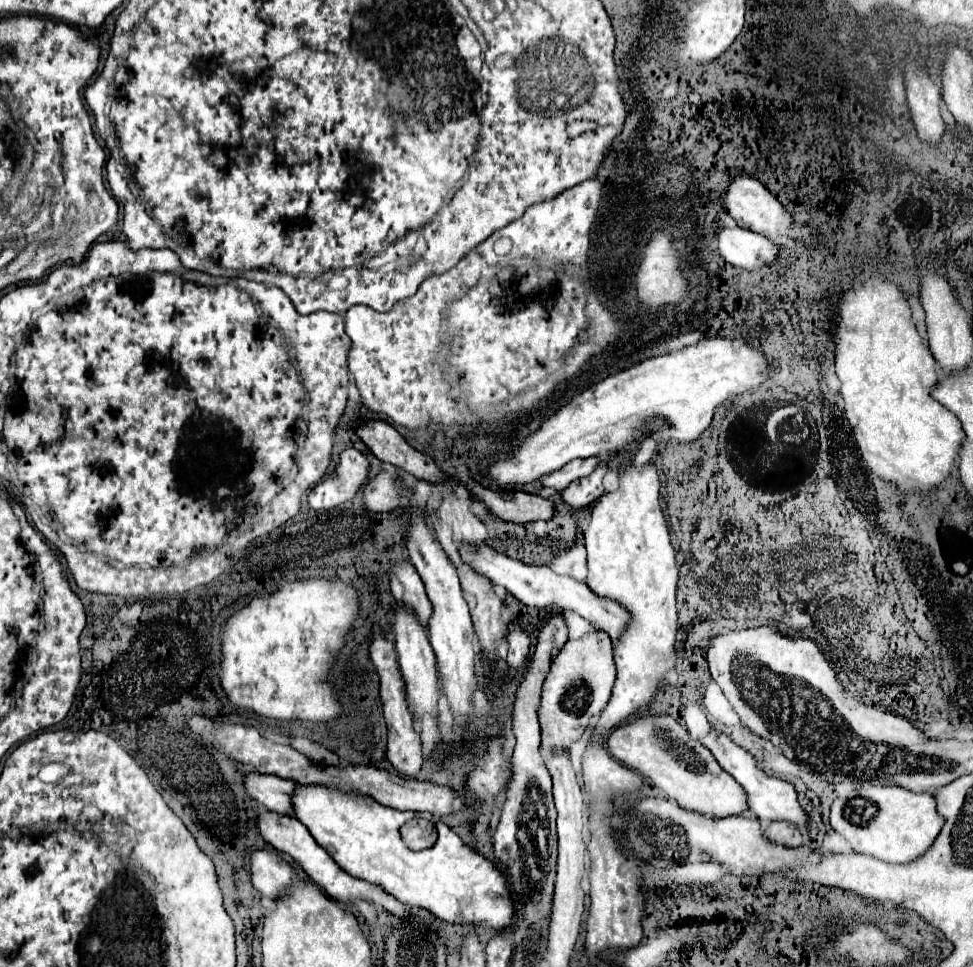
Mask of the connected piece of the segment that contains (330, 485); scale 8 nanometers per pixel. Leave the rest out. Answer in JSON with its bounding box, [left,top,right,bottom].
[307,448,369,510]

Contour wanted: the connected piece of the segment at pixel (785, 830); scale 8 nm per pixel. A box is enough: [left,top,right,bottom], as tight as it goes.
[765,820,801,846]

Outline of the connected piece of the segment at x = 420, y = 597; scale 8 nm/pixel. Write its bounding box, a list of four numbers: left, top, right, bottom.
[389,560,431,626]

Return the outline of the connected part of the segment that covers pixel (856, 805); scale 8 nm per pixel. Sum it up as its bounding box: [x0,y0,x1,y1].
[829,786,943,864]

